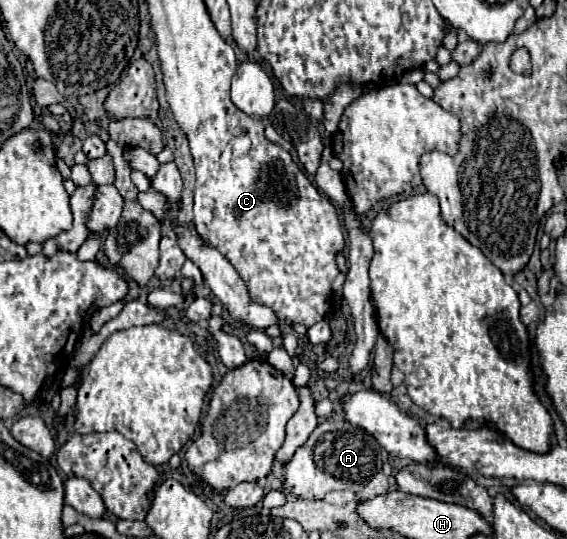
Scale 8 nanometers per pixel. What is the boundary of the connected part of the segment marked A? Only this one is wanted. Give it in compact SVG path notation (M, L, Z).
M324 420L284 466L284 490L308 500L320 500L332 490L360 492L380 470L382 448L374 436L346 420Z

